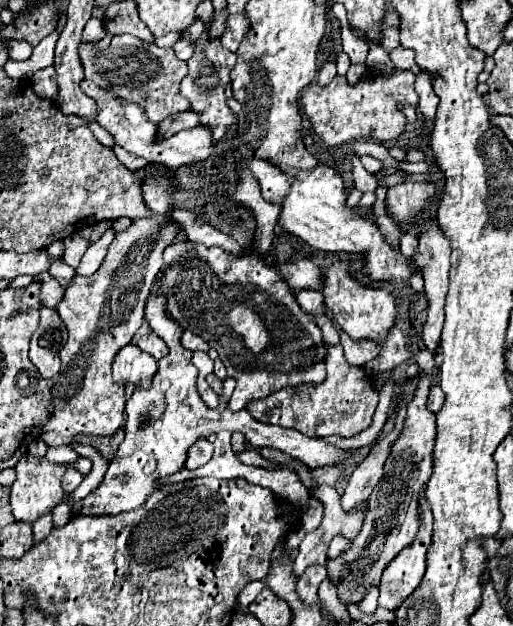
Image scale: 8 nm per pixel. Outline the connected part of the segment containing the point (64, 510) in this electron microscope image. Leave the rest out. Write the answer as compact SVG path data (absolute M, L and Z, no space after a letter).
M61 503L61 505L57 505L57 507L53 509L53 527L61 527L61 525L65 525L69 519L71 519L71 507L69 507L69 505Z

